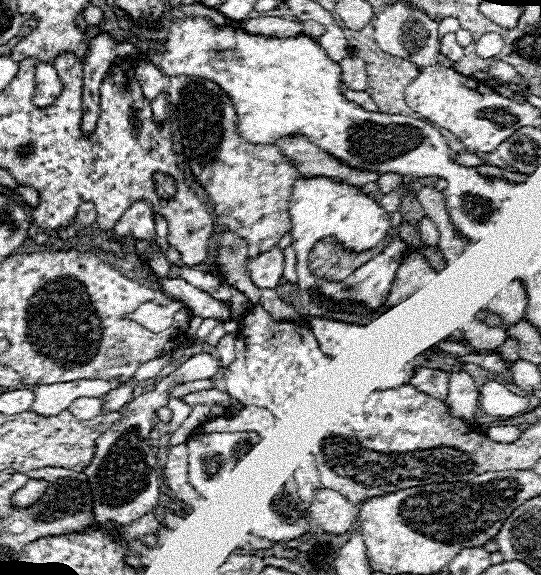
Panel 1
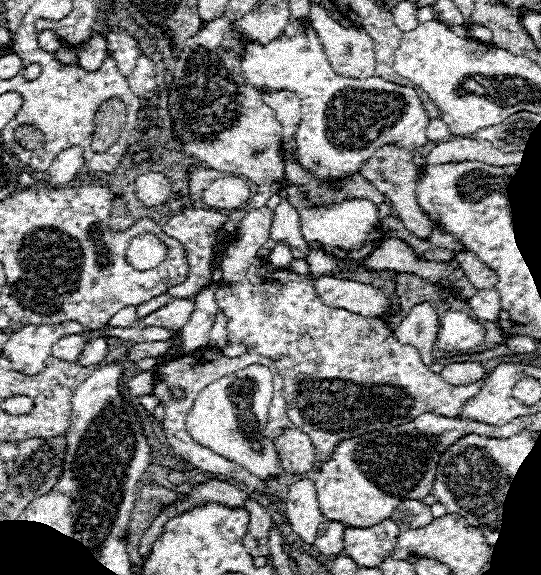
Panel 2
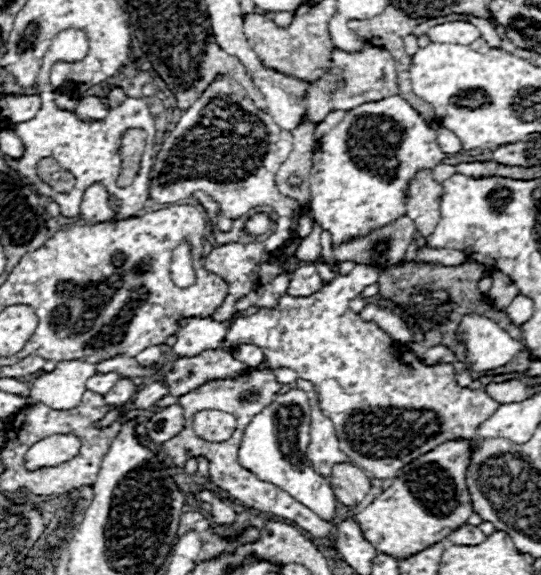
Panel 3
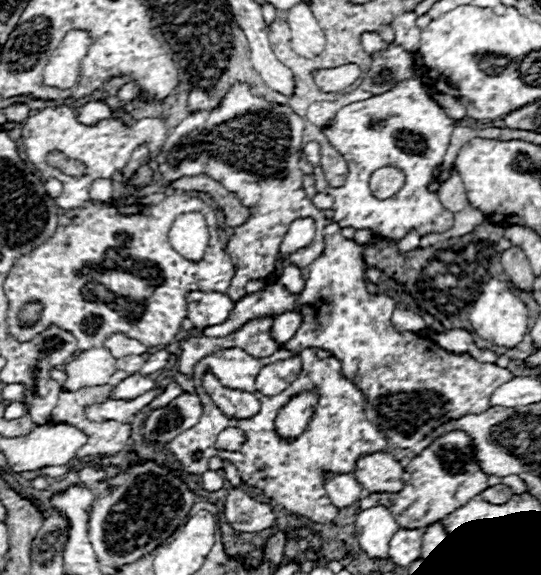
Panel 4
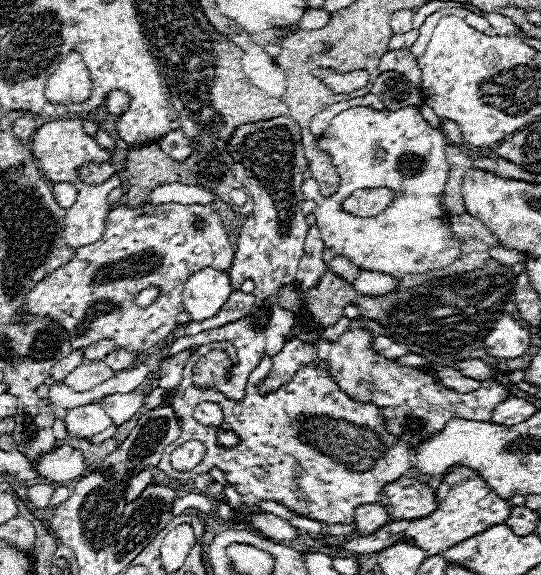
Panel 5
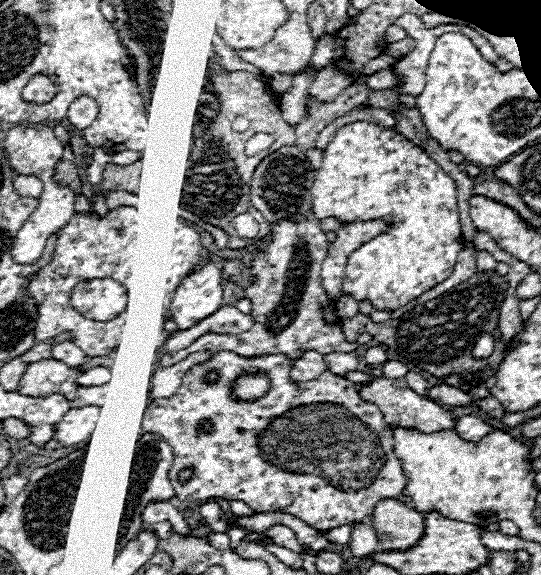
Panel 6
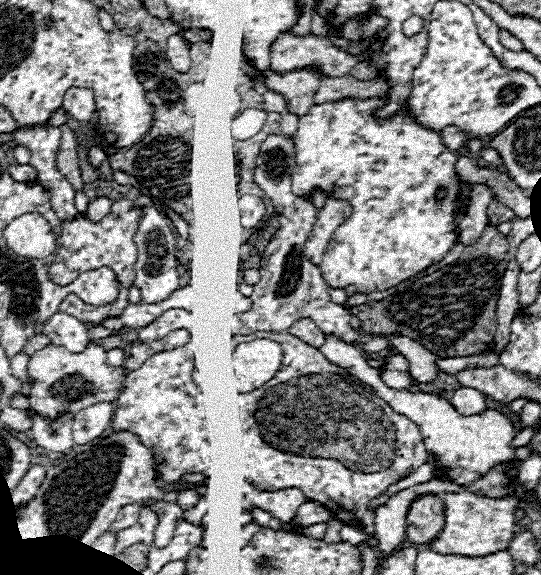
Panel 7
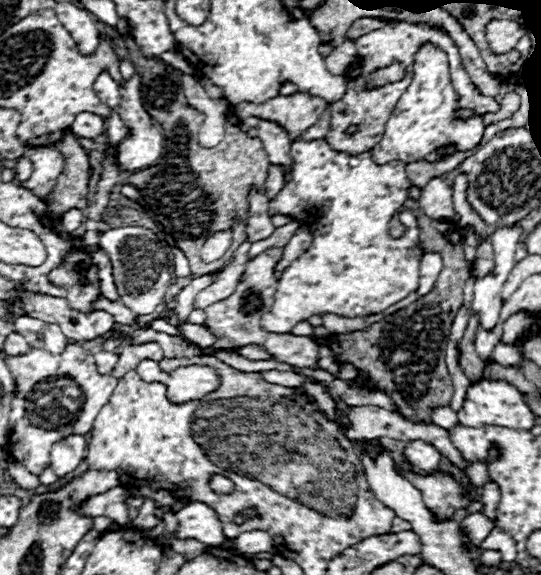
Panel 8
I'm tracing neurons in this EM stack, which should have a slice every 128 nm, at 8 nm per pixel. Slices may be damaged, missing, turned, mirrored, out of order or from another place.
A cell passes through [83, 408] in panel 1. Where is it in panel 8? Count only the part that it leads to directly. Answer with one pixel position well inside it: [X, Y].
[49, 337]

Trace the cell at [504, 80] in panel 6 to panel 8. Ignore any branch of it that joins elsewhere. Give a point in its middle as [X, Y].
[421, 123]

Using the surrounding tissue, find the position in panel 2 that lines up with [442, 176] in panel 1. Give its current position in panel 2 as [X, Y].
[432, 150]

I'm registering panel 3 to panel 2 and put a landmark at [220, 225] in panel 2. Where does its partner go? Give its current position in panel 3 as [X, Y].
[249, 253]

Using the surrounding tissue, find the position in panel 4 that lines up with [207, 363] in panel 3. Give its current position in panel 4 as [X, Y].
[229, 349]

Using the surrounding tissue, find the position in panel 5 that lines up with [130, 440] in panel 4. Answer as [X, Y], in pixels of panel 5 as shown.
[128, 445]

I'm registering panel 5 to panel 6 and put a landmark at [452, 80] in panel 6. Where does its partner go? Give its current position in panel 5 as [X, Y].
[447, 60]

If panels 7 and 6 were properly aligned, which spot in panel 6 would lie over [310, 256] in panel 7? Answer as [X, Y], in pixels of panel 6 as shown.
[320, 279]

